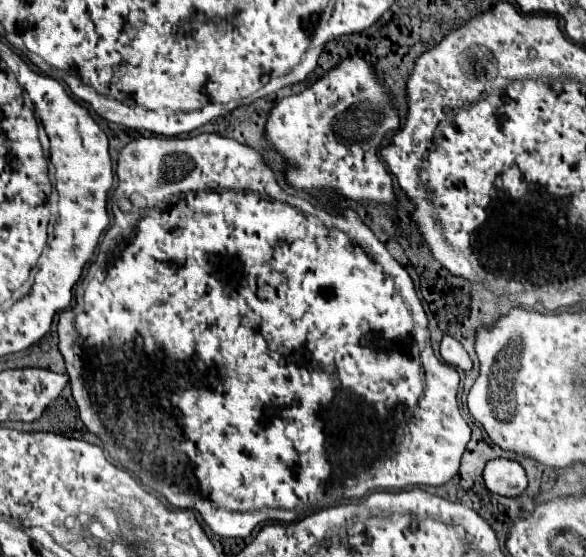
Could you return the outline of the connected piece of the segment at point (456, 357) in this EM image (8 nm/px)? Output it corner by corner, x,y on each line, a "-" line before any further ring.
444,335
442,343
440,343
440,355
452,367
460,367
462,371
470,371
472,369
472,361
470,361
466,349
450,335

